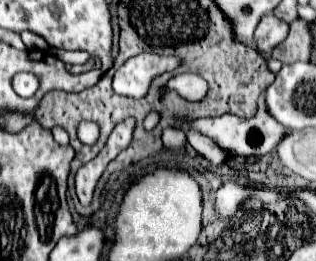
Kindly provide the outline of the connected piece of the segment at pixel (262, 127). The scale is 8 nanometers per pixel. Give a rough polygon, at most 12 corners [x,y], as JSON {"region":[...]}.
{"region":[[264,99],[248,121],[227,113],[194,129],[226,153],[264,157],[288,131]]}

